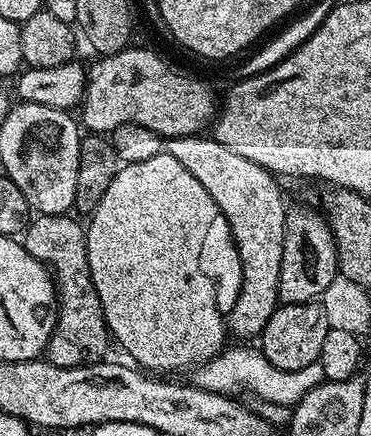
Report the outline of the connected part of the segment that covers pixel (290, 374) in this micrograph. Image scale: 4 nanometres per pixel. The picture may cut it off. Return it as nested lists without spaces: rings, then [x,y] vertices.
[[[226,347],[218,356],[212,356],[206,364],[196,369],[195,383],[199,388],[206,388],[208,392],[224,392],[237,394],[240,388],[254,392],[261,400],[269,404],[298,404],[315,385],[325,379],[323,366],[318,362],[311,366],[303,366],[303,370],[279,370],[279,366],[271,366],[267,358],[256,347],[232,348]]]

